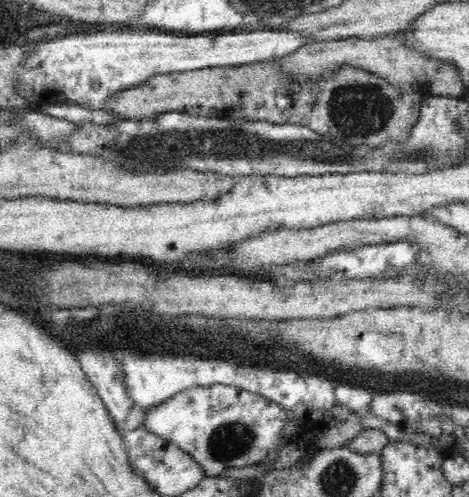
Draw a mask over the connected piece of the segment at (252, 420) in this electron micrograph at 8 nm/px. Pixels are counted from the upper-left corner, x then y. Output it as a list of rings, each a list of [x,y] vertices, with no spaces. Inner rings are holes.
[[[215,384],[185,389],[165,403],[149,407],[143,426],[177,444],[201,465],[207,476],[213,477],[225,469],[239,469],[265,461],[281,446],[281,433],[288,419],[285,409],[263,395],[232,385]]]

